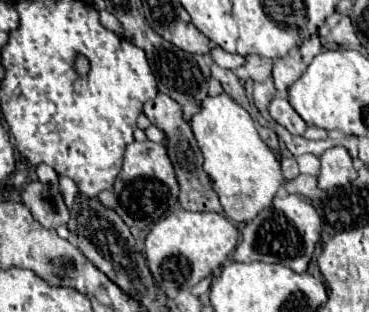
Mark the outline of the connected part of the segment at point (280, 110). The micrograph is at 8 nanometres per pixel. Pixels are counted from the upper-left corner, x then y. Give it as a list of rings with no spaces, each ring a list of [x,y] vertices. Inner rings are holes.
[[[275,96],[271,100],[269,112],[271,112],[271,118],[281,126],[285,126],[291,134],[303,134],[307,130],[307,124],[301,120],[301,116],[293,110],[289,100],[283,96]]]

